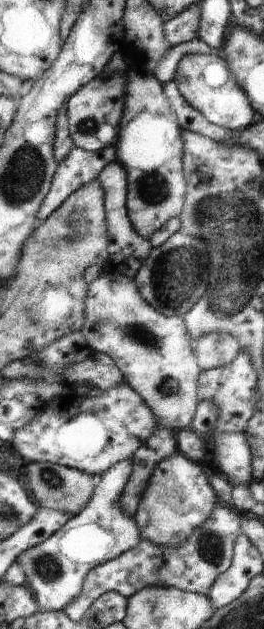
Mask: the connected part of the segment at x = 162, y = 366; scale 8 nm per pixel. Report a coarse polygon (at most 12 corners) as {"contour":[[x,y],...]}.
{"contour":[[103,271],[80,330],[147,403],[154,433],[119,507],[138,517],[150,478],[179,453],[199,402],[181,316]]}

